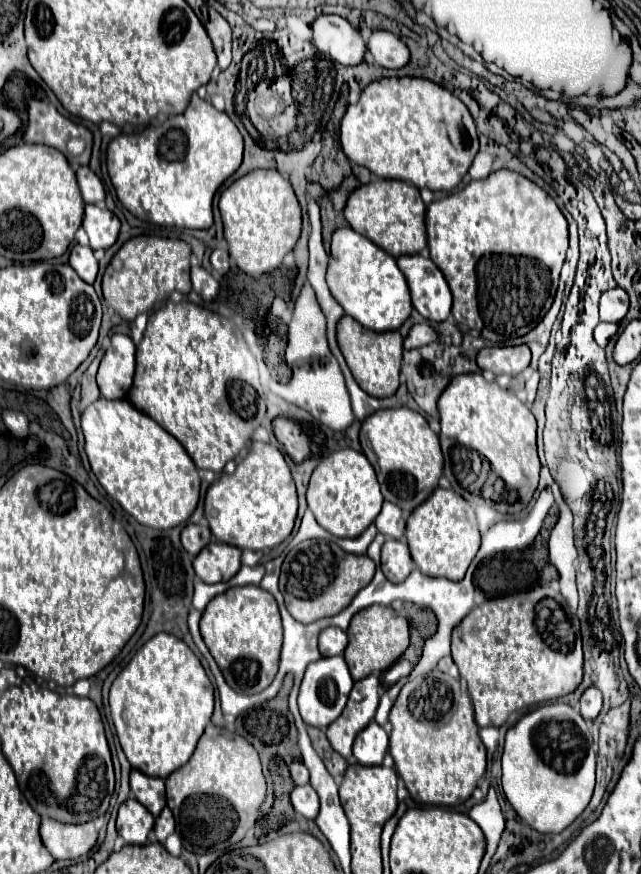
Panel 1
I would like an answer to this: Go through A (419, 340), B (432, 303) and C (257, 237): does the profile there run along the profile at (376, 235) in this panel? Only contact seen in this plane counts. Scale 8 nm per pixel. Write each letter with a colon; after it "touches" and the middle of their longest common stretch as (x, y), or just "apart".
A: apart
B: touches (407, 254)
C: apart

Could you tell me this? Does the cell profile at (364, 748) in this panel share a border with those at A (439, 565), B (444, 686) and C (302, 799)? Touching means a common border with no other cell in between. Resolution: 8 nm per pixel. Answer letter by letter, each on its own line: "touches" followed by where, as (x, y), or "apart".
A: apart
B: touches (388, 743)
C: apart

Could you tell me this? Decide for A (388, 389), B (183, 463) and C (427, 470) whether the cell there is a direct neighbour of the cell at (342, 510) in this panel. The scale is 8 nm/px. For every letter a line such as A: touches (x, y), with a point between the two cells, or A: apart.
A: apart
B: apart
C: touches (379, 487)

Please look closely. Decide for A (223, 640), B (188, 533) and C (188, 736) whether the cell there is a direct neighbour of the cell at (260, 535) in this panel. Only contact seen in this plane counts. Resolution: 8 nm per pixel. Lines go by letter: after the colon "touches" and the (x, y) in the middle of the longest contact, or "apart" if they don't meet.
A: apart
B: touches (209, 529)
C: apart

